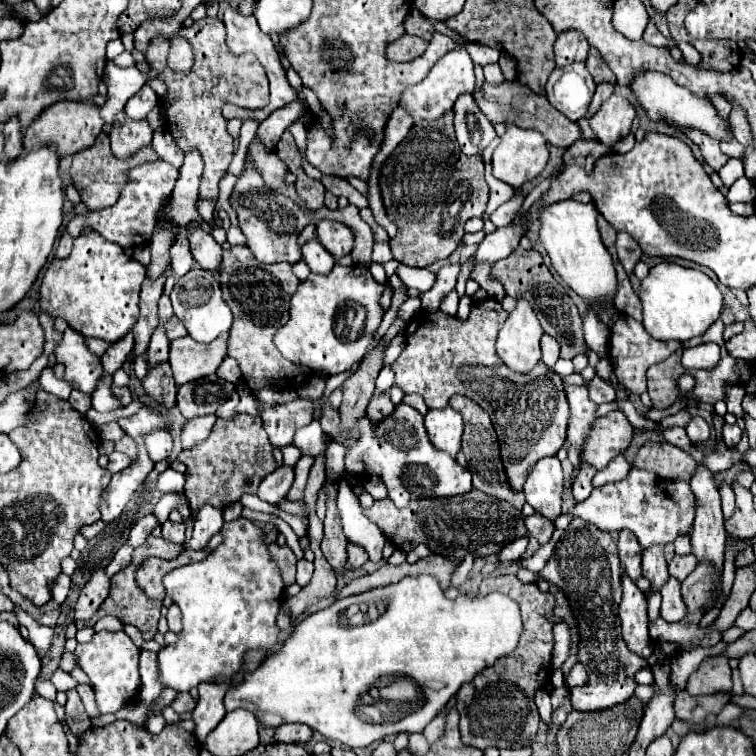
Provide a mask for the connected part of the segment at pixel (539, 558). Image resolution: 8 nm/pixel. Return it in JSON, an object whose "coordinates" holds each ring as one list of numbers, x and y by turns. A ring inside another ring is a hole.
{"coordinates":[[554,530,553,535,548,543,540,546,537,552,530,558,520,559,522,567,537,573,545,566,546,562,550,559,552,552,558,542,558,538,562,536,562,530]]}

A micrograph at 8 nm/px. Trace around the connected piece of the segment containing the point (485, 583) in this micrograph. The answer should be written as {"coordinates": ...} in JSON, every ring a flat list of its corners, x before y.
{"coordinates":[[496,576,496,578,484,578,480,584,478,594,488,594,488,592,502,592,506,596,510,596,512,600,518,602,520,612,522,612,522,622,524,622,524,632,520,636,520,644,518,648,510,654,500,658,492,668,486,668,484,672,480,672,470,684,464,684,458,694,456,694,456,708,460,712,460,736,462,742,466,746,474,746,480,750,486,750,490,746,494,748,530,748,536,732,538,732,538,724,540,724,540,714,536,710,534,704,534,696,538,690,544,688,548,676,550,676,550,666,552,666,552,628,554,622,550,622,546,618,546,614,554,612,554,596,550,592,540,592,536,584,524,584,520,582,516,576]]}

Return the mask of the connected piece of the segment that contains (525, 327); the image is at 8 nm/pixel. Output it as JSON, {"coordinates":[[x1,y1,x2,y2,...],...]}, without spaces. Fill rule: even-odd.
{"coordinates":[[516,296,516,308,498,332,496,352,514,372,530,372,542,358,540,338,544,330,524,296]]}

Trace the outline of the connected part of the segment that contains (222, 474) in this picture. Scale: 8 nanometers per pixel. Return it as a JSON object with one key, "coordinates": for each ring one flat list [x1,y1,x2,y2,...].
{"coordinates":[[238,414,232,420,218,418,210,436,178,454,178,460,186,464,186,498,192,510,204,504,226,508,240,500,242,494,254,494,264,476,274,472,272,448,262,428,262,420,250,414]]}

